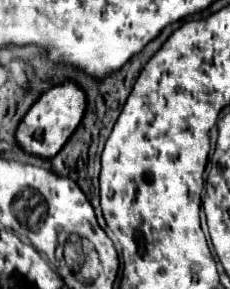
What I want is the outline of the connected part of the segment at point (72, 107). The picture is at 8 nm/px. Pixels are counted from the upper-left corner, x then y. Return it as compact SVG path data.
M64 82L60 86L52 86L32 104L32 108L20 120L16 128L16 144L30 156L40 156L44 160L50 160L60 152L60 148L78 128L84 110L86 110L86 96L78 84Z

